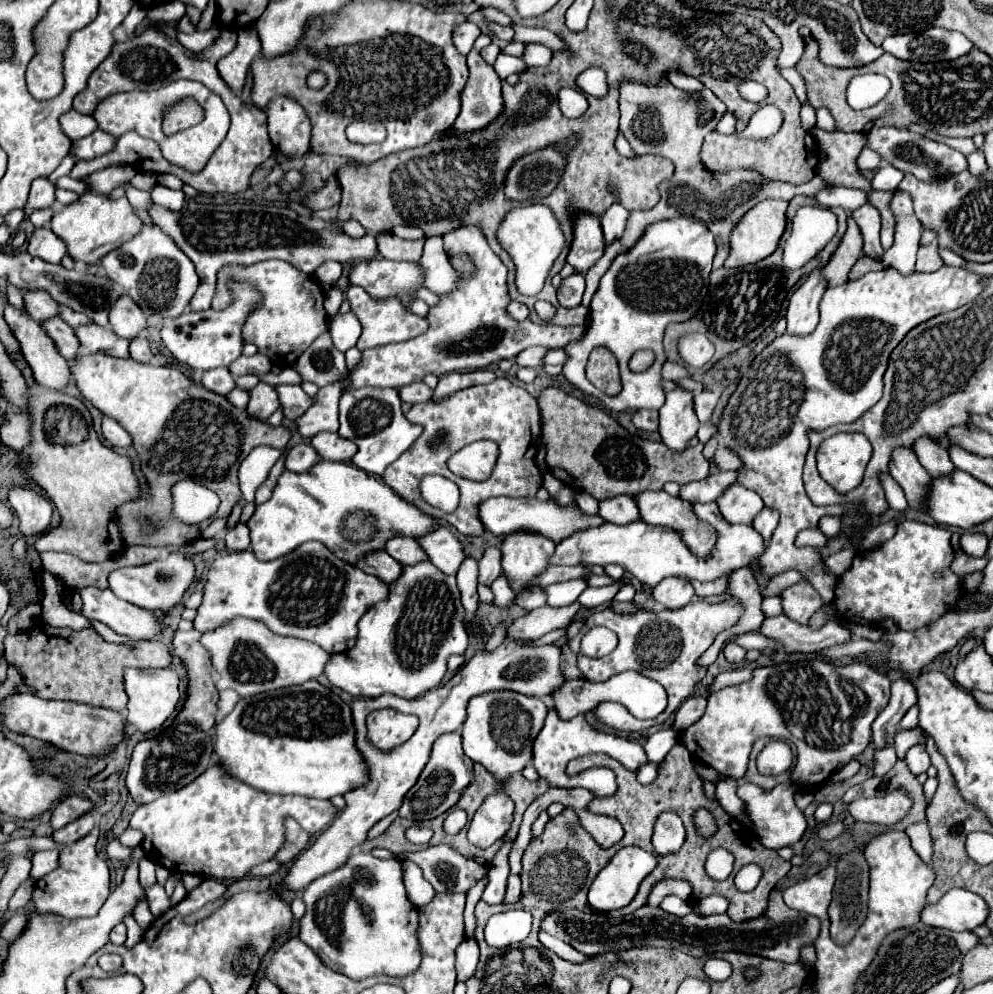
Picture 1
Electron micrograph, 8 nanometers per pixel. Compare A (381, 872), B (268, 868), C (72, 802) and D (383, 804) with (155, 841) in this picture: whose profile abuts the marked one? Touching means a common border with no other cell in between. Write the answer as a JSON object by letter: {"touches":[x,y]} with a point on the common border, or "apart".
{"A":"apart","B":{"touches":[258,864]},"C":"apart","D":{"touches":[327,827]}}

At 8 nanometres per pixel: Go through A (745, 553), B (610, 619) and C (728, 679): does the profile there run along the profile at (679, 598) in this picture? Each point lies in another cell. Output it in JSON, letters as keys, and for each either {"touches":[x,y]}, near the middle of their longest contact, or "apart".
{"A":{"touches":[669,576]},"B":{"touches":[677,607]},"C":"apart"}

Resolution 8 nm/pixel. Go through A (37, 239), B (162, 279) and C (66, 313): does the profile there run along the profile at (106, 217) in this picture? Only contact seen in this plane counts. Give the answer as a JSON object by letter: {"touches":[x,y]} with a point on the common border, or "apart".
{"A":{"touches":[59,237]},"B":{"touches":[121,245]},"C":"apart"}

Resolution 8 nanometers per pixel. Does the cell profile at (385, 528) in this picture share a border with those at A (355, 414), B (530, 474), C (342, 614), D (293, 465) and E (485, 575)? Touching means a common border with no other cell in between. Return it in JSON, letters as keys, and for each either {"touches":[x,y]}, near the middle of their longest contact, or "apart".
{"A":{"touches":[363,470]},"B":{"touches":[411,503]},"C":{"touches":[296,547]},"D":{"touches":[303,471]},"E":"apart"}

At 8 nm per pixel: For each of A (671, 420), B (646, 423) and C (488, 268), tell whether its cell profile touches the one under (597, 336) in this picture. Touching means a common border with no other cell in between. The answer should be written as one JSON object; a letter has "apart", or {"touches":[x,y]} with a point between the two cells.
{"A":{"touches":[664,401]},"B":{"touches":[645,408]},"C":{"touches":[577,341]}}

